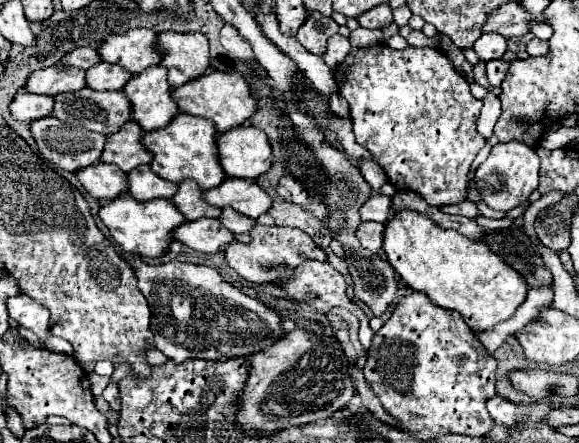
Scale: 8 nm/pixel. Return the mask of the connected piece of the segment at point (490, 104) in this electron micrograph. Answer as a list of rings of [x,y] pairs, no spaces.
[[[490,91],[488,97],[484,99],[484,107],[482,107],[482,113],[480,113],[480,117],[478,117],[478,131],[480,131],[486,139],[492,137],[494,125],[496,125],[500,113],[502,113],[502,109],[500,109],[500,99]]]

